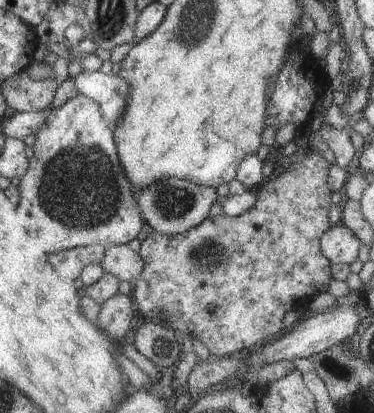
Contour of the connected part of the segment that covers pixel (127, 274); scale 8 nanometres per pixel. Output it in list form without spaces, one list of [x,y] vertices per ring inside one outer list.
[[[127,244],[108,246],[102,259],[105,273],[116,275],[120,282],[130,282],[142,273],[142,259]]]

